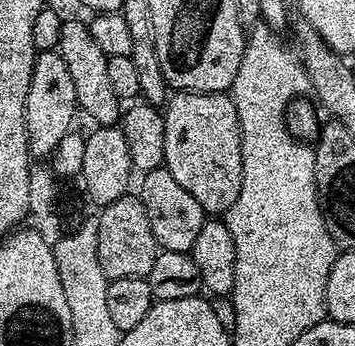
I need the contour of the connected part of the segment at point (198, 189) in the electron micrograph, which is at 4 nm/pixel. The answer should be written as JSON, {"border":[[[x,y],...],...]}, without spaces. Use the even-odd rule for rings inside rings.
{"border":[[[176,91],[163,108],[166,121],[164,166],[202,205],[209,216],[220,217],[242,193],[240,122],[231,94],[210,91]]]}

